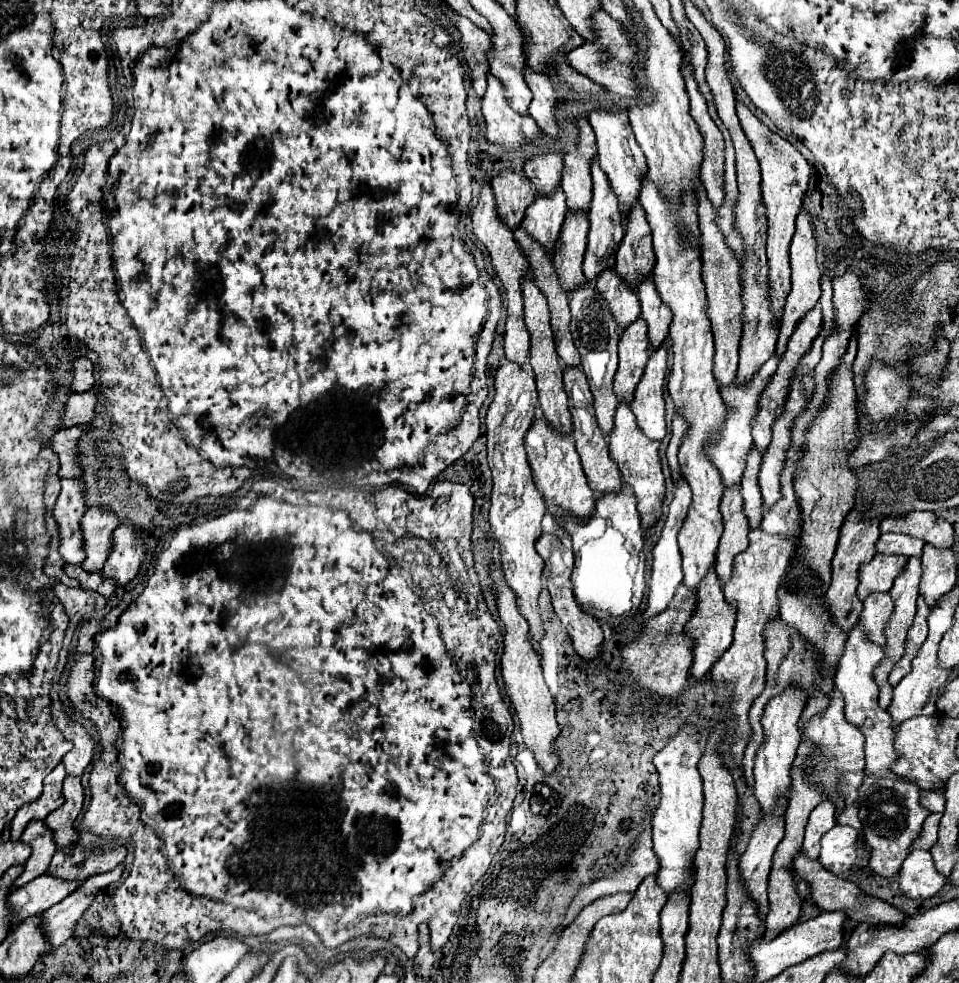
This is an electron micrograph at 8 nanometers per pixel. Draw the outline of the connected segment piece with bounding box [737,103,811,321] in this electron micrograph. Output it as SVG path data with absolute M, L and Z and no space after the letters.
M737 103L737 115L741 127L751 141L759 167L761 167L761 195L767 207L767 261L769 261L769 301L775 321L781 319L785 299L791 293L791 267L789 267L789 245L795 233L795 219L801 211L803 195L807 191L811 167L807 159L783 137L769 131L743 103Z

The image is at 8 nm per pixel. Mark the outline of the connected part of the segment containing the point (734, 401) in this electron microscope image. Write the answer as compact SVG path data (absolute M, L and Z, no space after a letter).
M773 353L769 363L765 363L765 367L761 367L761 371L753 377L753 383L747 383L745 387L737 387L737 381L735 381L729 387L725 387L725 391L721 391L721 397L725 397L725 405L727 405L727 421L725 421L725 427L719 431L719 437L715 437L711 441L711 445L707 447L707 455L711 457L713 465L721 471L725 489L733 487L741 481L741 475L743 475L745 463L747 463L747 455L753 449L751 427L759 413L759 399L761 399L761 393L765 391L767 383L771 383L773 373L777 371L777 363L779 363L779 359Z

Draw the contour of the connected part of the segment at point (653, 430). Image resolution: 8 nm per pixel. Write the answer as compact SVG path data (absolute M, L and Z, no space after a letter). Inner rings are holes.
M659 347L649 357L649 363L645 367L641 383L637 385L635 399L631 405L633 415L637 419L637 427L651 441L663 441L663 437L667 435L663 399L665 377L667 377L667 351L665 347Z

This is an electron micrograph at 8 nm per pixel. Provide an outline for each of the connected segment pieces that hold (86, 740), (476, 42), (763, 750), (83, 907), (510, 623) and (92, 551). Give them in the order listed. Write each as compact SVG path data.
M71 721L71 727L73 727L73 733L71 733L71 739L73 739L73 749L63 757L63 763L67 767L67 773L71 775L81 775L83 769L91 763L93 759L93 751L95 751L95 743L91 739L91 735L85 731L85 727L81 723L75 723Z
M459 17L453 25L461 33L461 47L463 47L465 59L467 59L467 69L469 69L471 81L473 81L473 91L481 99L485 93L485 79L489 75L487 53L489 53L489 49L493 49L491 37L465 17L463 19Z
M791 685L783 693L775 695L767 703L765 713L761 717L765 739L759 745L759 749L755 753L755 761L753 761L753 779L755 779L753 789L755 789L755 797L761 803L763 813L769 813L779 797L783 797L783 795L787 797L789 795L789 789L791 789L789 769L791 769L791 763L795 759L795 751L799 747L799 741L801 741L801 733L799 733L797 721L799 721L803 709L807 705L807 699L809 699L809 695L803 689Z
M121 863L107 873L99 873L99 875L89 877L83 883L83 887L79 887L73 895L65 897L61 903L57 903L45 911L45 917L49 923L49 939L53 937L53 949L63 945L73 935L77 921L89 909L89 905L93 903L97 893L103 891L103 887L109 887L111 883L119 881L123 875L123 869L125 869L125 865Z
M497 563L491 565L491 579L495 583L497 589L497 607L499 607L499 617L505 623L505 651L503 651L503 659L501 659L501 671L503 671L503 681L507 685L507 695L513 701L513 707L517 711L517 717L521 721L521 733L523 733L523 743L525 747L529 747L535 753L535 761L537 765L545 771L545 773L555 773L559 767L559 755L555 755L555 747L553 741L559 735L559 725L555 721L555 705L553 705L553 697L543 681L543 673L541 673L541 659L539 655L533 651L533 645L529 643L529 625L525 623L525 619L521 617L517 605L515 605L515 597L513 591L509 589L509 585L503 579L503 571Z
M91 507L83 515L81 529L83 529L83 537L85 537L87 559L81 563L81 567L85 571L97 573L103 569L107 555L111 551L113 531L117 527L119 527L117 515L105 507Z

